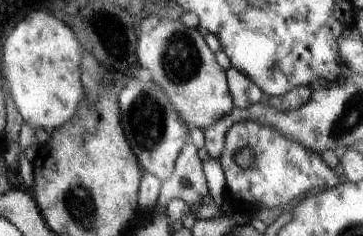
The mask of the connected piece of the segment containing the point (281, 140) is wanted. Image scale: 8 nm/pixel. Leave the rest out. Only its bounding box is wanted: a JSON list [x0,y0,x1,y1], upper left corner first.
[218,122,339,213]

